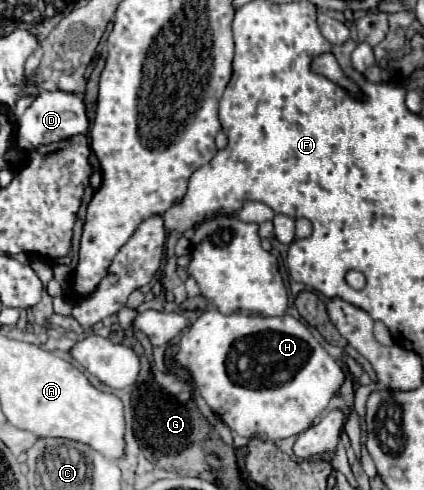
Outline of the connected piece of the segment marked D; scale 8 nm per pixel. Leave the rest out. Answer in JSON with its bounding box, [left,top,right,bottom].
[16,91,90,151]

